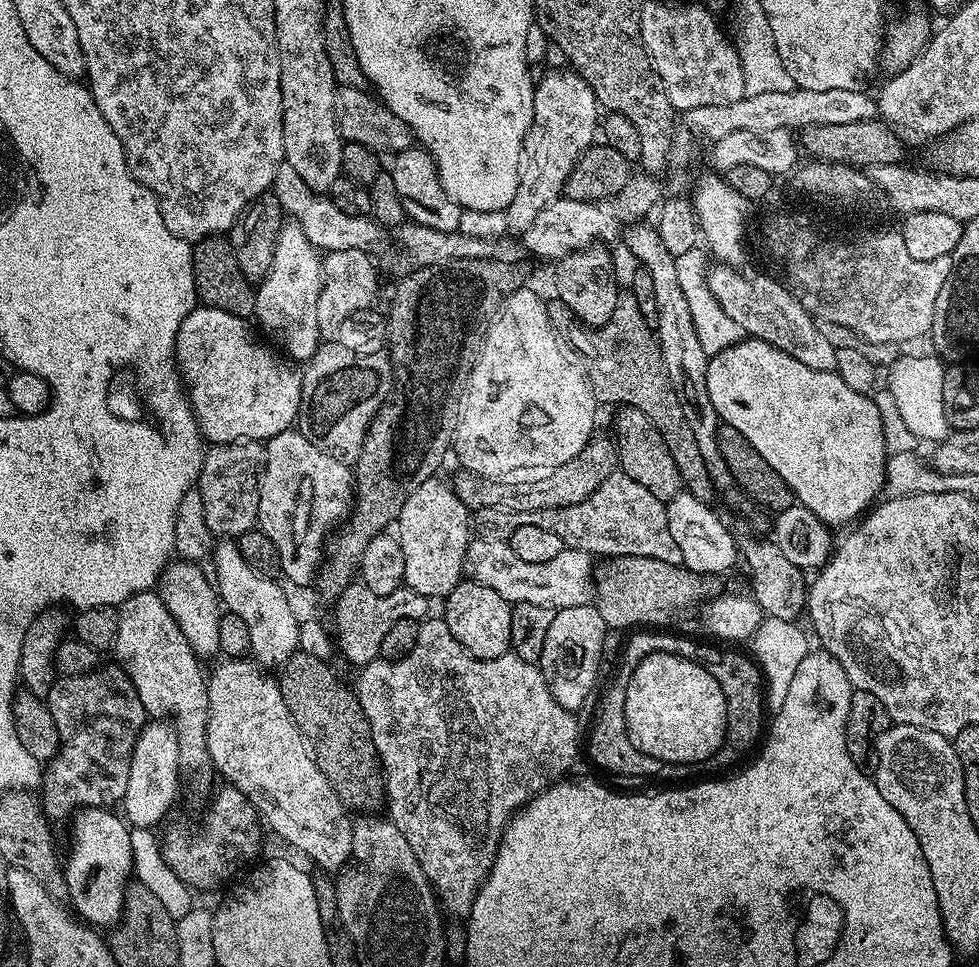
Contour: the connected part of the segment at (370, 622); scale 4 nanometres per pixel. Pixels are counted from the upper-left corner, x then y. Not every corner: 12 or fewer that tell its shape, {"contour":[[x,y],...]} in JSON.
{"contour":[[361,582],[335,597],[334,640],[355,666],[380,656],[394,622],[423,621],[429,597]]}

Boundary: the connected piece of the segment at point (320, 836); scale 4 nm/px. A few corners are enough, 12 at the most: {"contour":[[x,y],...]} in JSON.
{"contour":[[224,658],[206,680],[213,769],[325,873],[352,820],[277,677]]}

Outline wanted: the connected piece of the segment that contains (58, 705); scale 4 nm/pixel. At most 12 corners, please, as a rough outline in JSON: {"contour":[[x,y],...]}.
{"contour":[[119,666],[53,679],[49,821],[123,801],[146,713]]}

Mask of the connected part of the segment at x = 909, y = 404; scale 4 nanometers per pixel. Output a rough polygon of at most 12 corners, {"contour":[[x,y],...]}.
{"contour":[[904,354],[887,369],[906,427],[939,442],[950,429],[942,406],[945,365]]}

